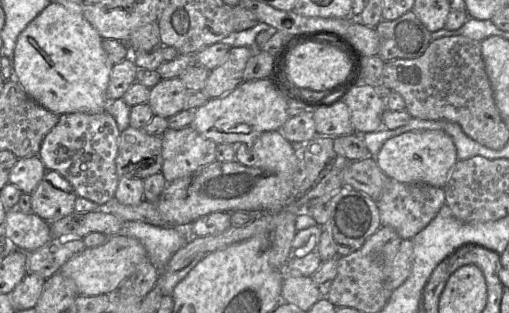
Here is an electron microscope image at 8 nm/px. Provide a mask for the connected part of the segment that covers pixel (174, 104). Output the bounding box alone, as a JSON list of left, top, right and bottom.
[148,77,189,118]

